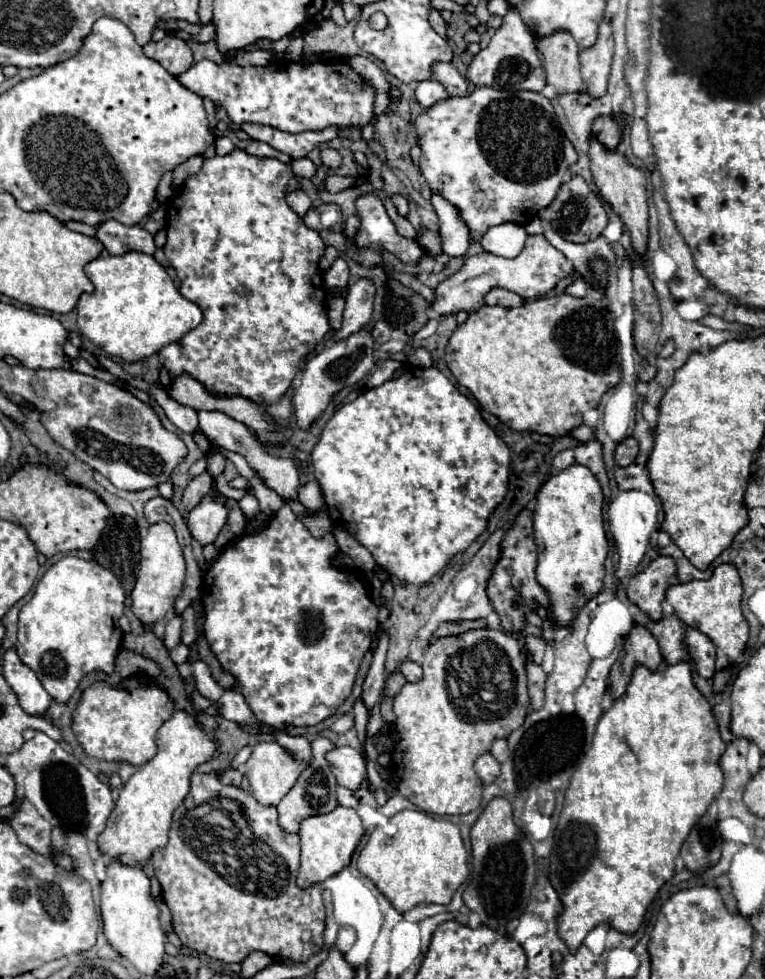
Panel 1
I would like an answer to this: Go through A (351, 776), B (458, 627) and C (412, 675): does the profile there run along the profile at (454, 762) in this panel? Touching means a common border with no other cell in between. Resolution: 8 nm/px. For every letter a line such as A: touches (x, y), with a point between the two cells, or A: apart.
A: apart
B: touches (461, 633)
C: touches (420, 678)

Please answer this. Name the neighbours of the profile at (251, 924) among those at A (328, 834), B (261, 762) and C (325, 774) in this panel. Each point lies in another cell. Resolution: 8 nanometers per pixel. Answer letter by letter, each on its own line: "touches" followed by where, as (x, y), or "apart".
A: touches (299, 866)
B: touches (258, 800)
C: touches (279, 823)

